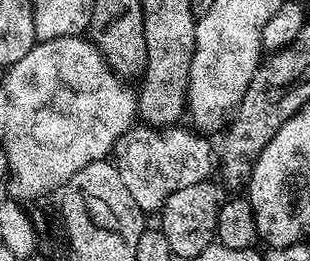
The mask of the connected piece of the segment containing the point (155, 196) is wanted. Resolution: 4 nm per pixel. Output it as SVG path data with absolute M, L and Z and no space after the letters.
M135 125L124 132L116 141L113 150L113 163L121 175L122 182L129 190L129 195L133 196L133 201L137 203L144 213L150 211L158 212L162 210L164 200L182 188L193 187L195 183L210 180L212 171L217 167L217 153L215 153L208 141L187 131L181 131L180 126L156 127Z

